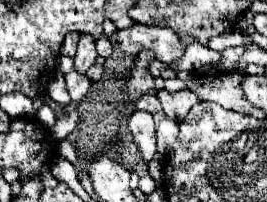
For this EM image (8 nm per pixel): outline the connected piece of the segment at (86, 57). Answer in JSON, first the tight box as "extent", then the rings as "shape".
{"extent":[73,34,97,74],"shape":[[[83,34],[81,40],[79,40],[77,54],[73,56],[73,68],[75,68],[79,74],[85,74],[85,72],[95,64],[95,58],[97,58],[95,38],[89,36],[89,34]]]}

